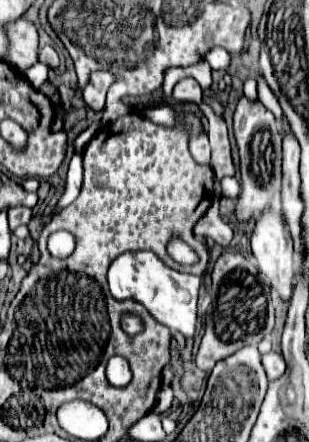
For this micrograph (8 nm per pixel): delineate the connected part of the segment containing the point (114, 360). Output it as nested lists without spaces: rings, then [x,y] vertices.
[[[111,357],[107,365],[107,379],[115,387],[125,387],[131,381],[129,363],[123,357]]]

